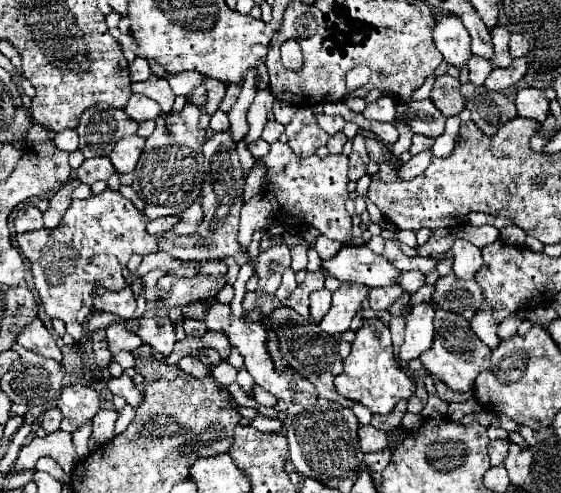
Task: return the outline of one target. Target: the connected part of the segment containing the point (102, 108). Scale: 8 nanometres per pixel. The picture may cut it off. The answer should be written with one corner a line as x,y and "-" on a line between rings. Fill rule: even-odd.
96,105
82,113
78,135
80,149
86,159
96,155
108,155
120,137
134,135
138,123
134,123
122,109
108,105

